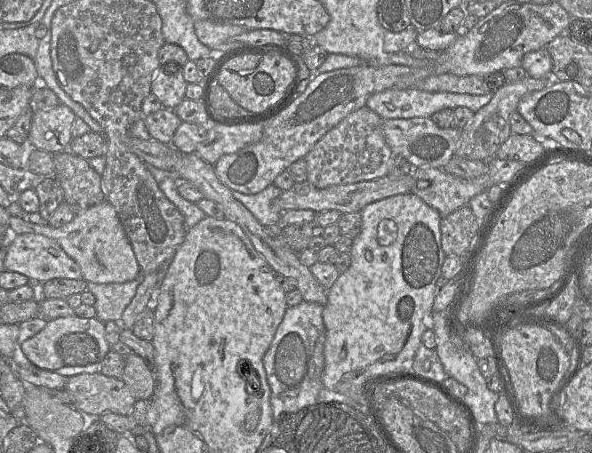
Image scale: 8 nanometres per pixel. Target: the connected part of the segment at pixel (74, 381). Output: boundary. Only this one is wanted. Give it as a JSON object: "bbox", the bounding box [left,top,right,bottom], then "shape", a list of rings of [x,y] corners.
{"bbox":[65,373,137,417],"shape":[[[81,373],[67,378],[65,388],[75,398],[75,408],[87,417],[105,413],[127,416],[137,399],[122,379],[102,373]]]}

